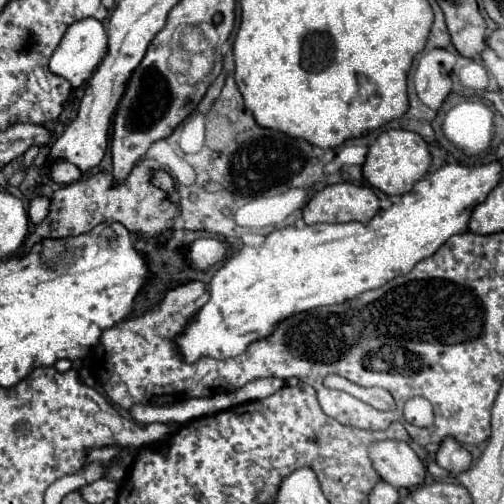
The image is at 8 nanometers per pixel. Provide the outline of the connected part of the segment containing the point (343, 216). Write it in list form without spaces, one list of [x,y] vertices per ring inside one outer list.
[[[335,183],[317,191],[303,207],[303,221],[311,223],[367,223],[379,211],[379,199],[369,187]]]

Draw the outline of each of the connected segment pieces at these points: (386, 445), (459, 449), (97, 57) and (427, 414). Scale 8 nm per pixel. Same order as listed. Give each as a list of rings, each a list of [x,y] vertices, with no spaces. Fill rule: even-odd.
[[[389,439],[373,443],[369,449],[369,457],[381,479],[397,489],[411,489],[425,483],[427,469],[405,441]]]
[[[451,437],[441,443],[441,449],[437,451],[435,461],[443,469],[447,469],[451,475],[463,473],[465,469],[469,469],[469,465],[473,465],[473,459],[471,459],[469,451]]]
[[[81,19],[69,25],[69,29],[65,31],[61,43],[57,45],[55,53],[49,59],[49,71],[65,77],[73,87],[79,87],[85,79],[93,75],[93,71],[97,69],[105,53],[107,53],[107,35],[105,35],[103,23],[97,19]]]
[[[413,397],[405,403],[405,419],[409,423],[431,421],[431,417],[433,417],[433,409],[431,409],[429,401],[425,401],[425,397]]]

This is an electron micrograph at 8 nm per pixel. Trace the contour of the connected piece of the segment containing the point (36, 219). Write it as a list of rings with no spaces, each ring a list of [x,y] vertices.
[[[35,197],[31,201],[31,207],[29,207],[29,219],[31,219],[31,223],[33,225],[41,223],[45,219],[47,211],[49,211],[49,199],[47,197]]]

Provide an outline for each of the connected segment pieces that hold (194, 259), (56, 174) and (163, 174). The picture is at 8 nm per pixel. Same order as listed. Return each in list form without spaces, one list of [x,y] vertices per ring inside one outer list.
[[[195,239],[193,245],[189,247],[187,259],[197,267],[197,269],[207,269],[209,265],[215,265],[225,257],[227,243],[217,241],[217,239]]]
[[[59,161],[59,163],[53,163],[51,165],[51,179],[59,185],[67,185],[67,183],[75,183],[83,177],[83,171],[77,169],[75,165],[71,163],[65,163],[65,161]]]
[[[163,169],[155,171],[155,173],[153,173],[153,177],[151,177],[151,181],[153,181],[153,185],[157,185],[161,191],[165,191],[165,193],[169,193],[169,195],[173,195],[173,193],[175,193],[173,179],[171,179],[171,175],[169,175],[167,171],[163,171]]]

